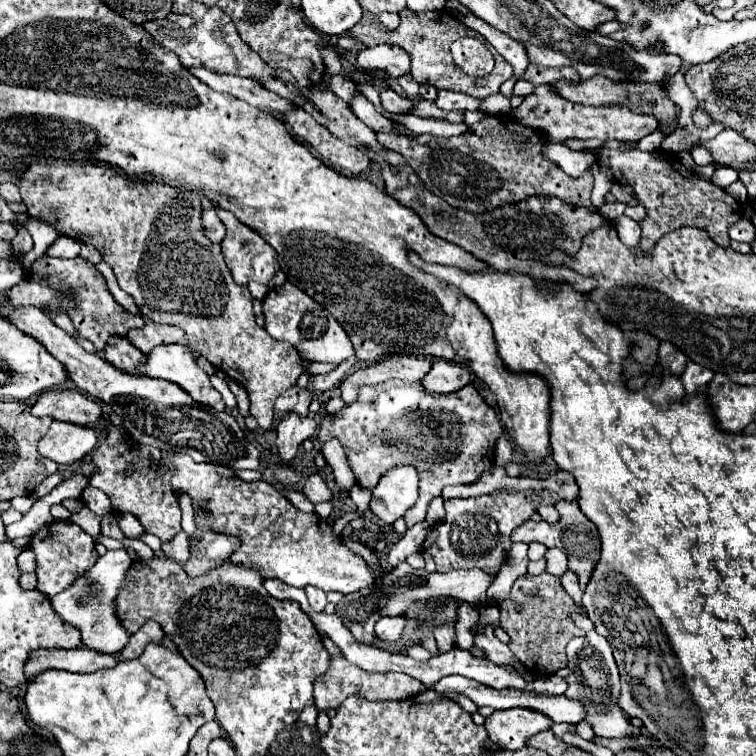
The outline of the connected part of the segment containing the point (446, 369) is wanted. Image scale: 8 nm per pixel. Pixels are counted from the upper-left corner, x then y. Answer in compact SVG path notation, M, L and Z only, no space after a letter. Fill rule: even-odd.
M441 360L441 362L433 362L433 366L429 368L429 374L425 374L425 378L421 380L421 384L425 386L427 392L439 392L439 394L447 394L447 392L455 392L461 390L463 386L467 386L471 380L469 370Z

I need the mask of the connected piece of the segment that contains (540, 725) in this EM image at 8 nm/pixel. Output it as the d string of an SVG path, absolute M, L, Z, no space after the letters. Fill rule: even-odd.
M509 708L509 710L495 710L487 720L485 728L493 744L503 750L521 750L525 740L537 732L549 730L551 720L535 710L525 708Z

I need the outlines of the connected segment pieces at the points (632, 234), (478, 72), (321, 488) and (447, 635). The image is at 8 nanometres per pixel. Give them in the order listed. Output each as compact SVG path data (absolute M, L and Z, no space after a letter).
M619 216L615 218L615 228L619 232L619 240L625 240L625 246L633 248L633 246L639 246L639 236L641 236L641 228L635 220L627 218L627 216Z
M459 38L451 44L455 64L469 76L485 76L493 70L493 54L477 38Z
M315 473L307 478L303 494L305 494L313 504L317 504L317 502L327 502L327 500L333 498L331 490L327 488L327 482L323 480L323 476L319 473Z
M443 624L443 626L437 626L435 628L435 640L437 640L437 646L439 646L439 652L449 652L453 646L455 646L455 624Z

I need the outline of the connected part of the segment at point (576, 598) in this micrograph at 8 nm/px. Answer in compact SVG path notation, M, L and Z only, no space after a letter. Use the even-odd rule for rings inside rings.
M567 570L567 572L561 576L561 586L563 586L565 592L573 598L573 602L583 610L583 604L581 604L583 590L579 588L579 580L577 580L577 576L575 576L571 570Z

